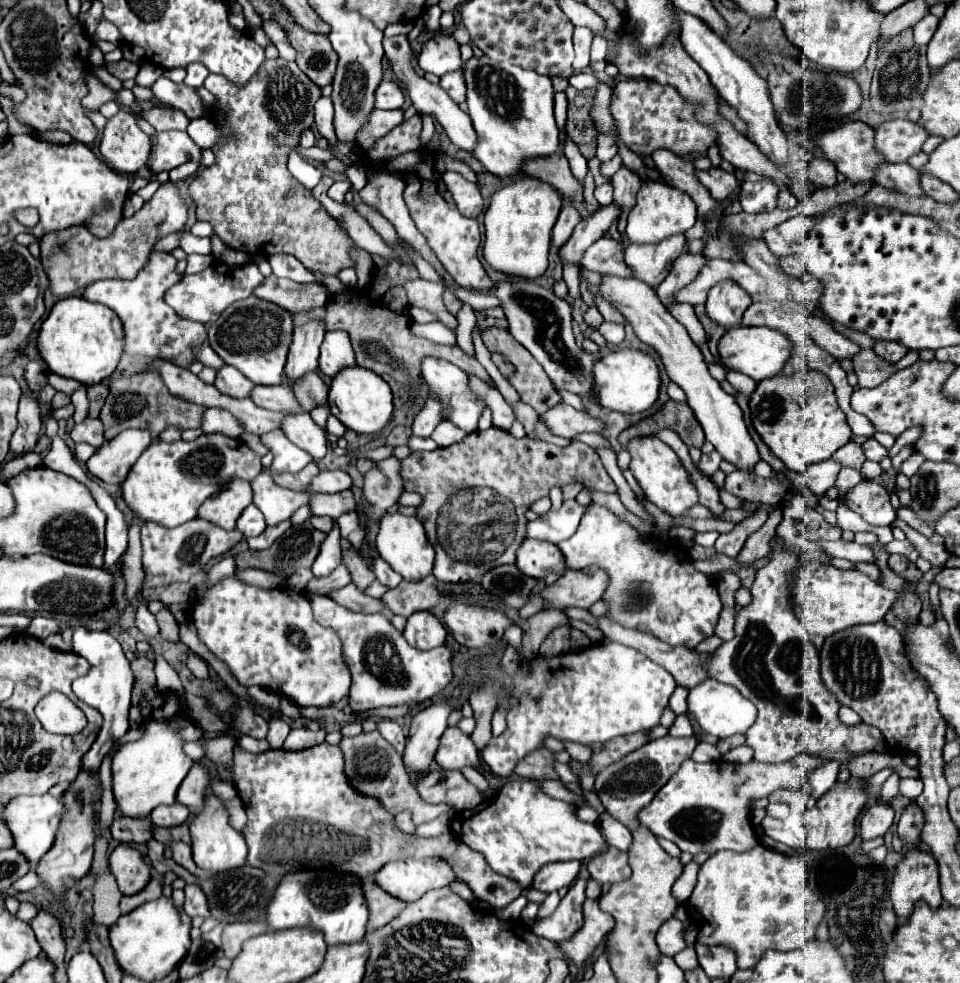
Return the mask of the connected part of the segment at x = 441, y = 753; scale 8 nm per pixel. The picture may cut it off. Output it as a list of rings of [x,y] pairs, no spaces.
[[[448,727],[440,739],[440,747],[436,751],[436,763],[442,769],[462,769],[466,765],[472,765],[488,779],[488,783],[500,787],[502,781],[480,767],[478,756],[479,751],[468,735],[464,735],[458,727]]]

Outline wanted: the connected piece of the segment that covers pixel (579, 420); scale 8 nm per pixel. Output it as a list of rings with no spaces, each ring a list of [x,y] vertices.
[[[558,403],[556,407],[542,413],[540,421],[548,427],[552,435],[566,437],[566,439],[572,439],[576,433],[582,433],[582,431],[598,433],[602,429],[602,423],[598,419],[590,417],[588,413],[576,411],[566,403]]]

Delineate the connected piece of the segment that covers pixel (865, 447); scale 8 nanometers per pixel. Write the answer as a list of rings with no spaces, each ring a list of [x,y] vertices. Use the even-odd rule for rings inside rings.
[[[866,439],[866,441],[862,443],[862,451],[864,451],[866,459],[870,459],[870,461],[880,461],[882,457],[888,455],[888,451],[886,451],[876,439]]]

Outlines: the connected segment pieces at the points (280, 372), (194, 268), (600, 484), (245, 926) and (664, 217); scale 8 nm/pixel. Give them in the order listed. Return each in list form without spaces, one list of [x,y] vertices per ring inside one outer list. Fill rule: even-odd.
[[[248,297],[232,303],[210,327],[208,343],[224,363],[242,371],[256,385],[280,385],[284,381],[284,365],[288,347],[294,337],[292,315],[270,301]]]
[[[188,255],[186,261],[188,261],[186,273],[192,275],[192,273],[200,273],[200,271],[208,269],[214,263],[214,257],[212,255]]]
[[[496,427],[470,433],[462,443],[444,449],[410,453],[400,461],[400,477],[404,491],[416,491],[424,497],[416,517],[436,547],[434,577],[440,583],[478,581],[492,567],[514,563],[516,551],[526,539],[524,513],[532,501],[548,495],[552,485],[564,487],[578,479],[586,487],[616,493],[614,481],[608,477],[592,447],[580,441],[572,441],[568,447],[556,447],[528,437],[514,439]]]
[[[242,921],[242,923],[224,925],[224,931],[222,931],[224,955],[228,959],[234,959],[240,953],[242,943],[246,939],[252,939],[252,937],[262,935],[266,931],[268,931],[268,923],[264,923],[264,921]]]
[[[644,181],[638,191],[636,205],[628,213],[626,241],[636,243],[636,245],[660,243],[662,239],[668,239],[670,235],[686,233],[690,227],[694,227],[694,223],[696,223],[696,205],[686,193],[664,183]]]

